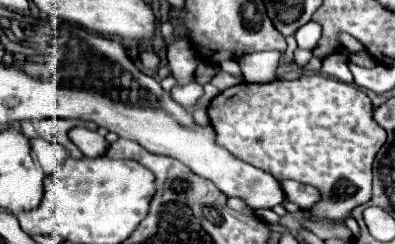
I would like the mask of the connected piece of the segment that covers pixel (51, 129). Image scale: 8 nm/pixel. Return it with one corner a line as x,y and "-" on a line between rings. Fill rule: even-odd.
48,118
48,120
36,122
36,132
38,132
40,138
44,138
44,140
48,140
48,142
54,142
54,144
60,144
62,148
68,150
68,154
70,154
72,158
80,160
80,158
84,158
84,156
82,156
82,152
72,144
72,140
68,138
68,130
70,130
70,128
72,128
72,122
68,122
68,120
52,120
52,118

